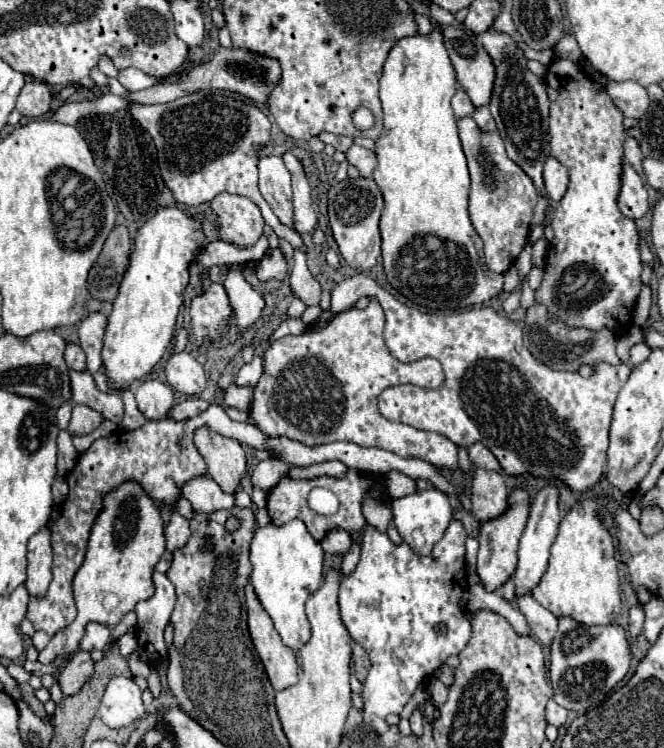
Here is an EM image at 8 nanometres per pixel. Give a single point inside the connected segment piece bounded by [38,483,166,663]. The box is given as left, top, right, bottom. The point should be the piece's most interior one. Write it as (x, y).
(127, 540)

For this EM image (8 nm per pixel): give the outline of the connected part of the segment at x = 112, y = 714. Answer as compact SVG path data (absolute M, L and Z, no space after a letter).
M112 677L104 691L98 717L112 729L120 729L142 719L144 705L138 685L126 677Z

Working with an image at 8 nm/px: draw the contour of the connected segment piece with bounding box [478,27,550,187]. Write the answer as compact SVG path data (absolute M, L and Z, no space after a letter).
M490 27L486 33L478 35L478 39L492 57L492 63L496 67L494 91L488 107L496 121L500 137L504 137L506 153L512 161L516 161L516 165L520 165L528 173L528 177L534 181L536 187L542 187L544 185L542 167L550 155L550 137L548 137L550 99L546 93L546 81L526 67L528 59L524 57L524 51L516 45L516 41L508 33Z

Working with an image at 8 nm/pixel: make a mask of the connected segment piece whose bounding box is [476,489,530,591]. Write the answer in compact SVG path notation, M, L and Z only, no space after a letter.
M516 489L510 493L510 507L504 515L500 515L498 519L492 519L488 523L482 525L480 529L480 549L478 549L478 567L476 573L480 577L480 583L486 591L496 591L498 587L502 587L514 573L516 563L518 563L518 541L522 537L522 531L526 527L526 519L528 519L528 505L530 497L524 489Z

